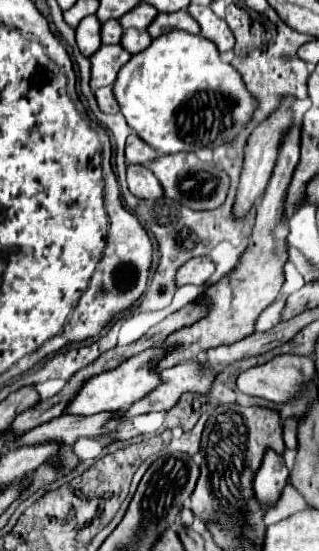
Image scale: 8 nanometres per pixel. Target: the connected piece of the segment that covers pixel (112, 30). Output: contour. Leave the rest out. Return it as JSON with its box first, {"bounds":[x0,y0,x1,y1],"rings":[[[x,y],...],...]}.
{"bounds":[101,20,123,44],"rings":[[[107,20],[101,26],[101,38],[103,44],[119,44],[119,38],[123,36],[123,28],[119,26],[119,20]]]}

